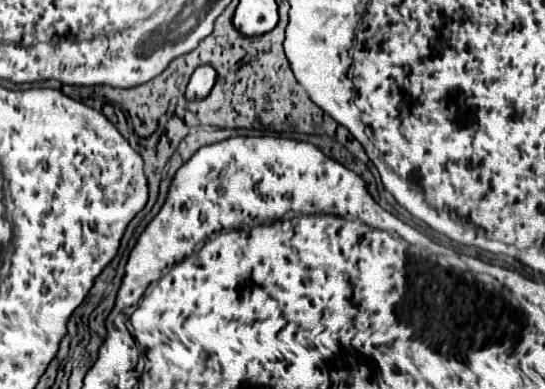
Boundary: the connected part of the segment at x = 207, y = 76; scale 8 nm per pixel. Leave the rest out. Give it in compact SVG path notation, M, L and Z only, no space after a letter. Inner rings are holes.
M211 65L197 67L187 85L187 99L203 99L213 89L215 79L217 79L217 71Z

